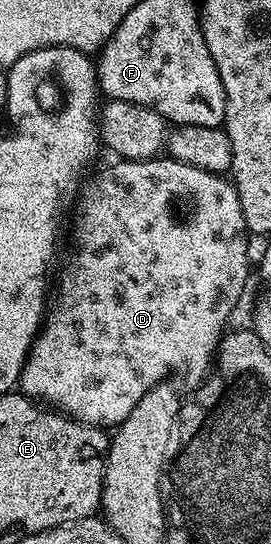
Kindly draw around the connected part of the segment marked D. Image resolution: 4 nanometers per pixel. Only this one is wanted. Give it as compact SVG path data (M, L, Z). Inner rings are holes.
M171 157L116 161L113 167L98 172L92 180L90 179L78 191L80 200L76 203L76 228L72 231L72 239L76 242L76 248L72 251L72 264L60 275L60 296L53 307L51 304L47 308L40 329L36 332L36 338L28 348L18 387L28 398L69 415L79 423L91 423L93 427L112 429L128 416L130 409L134 409L138 401L142 401L147 391L172 377L168 375L184 375L184 383L192 387L191 389L199 388L203 384L213 366L222 332L229 326L228 318L231 317L236 302L243 297L244 286L248 283L250 232L242 217L242 205L238 201L236 184L231 178L215 175L206 169L194 169L194 165L186 165ZM176 199L180 203L188 203L189 209L192 210L188 219L176 220L172 216L172 206L175 205Z

